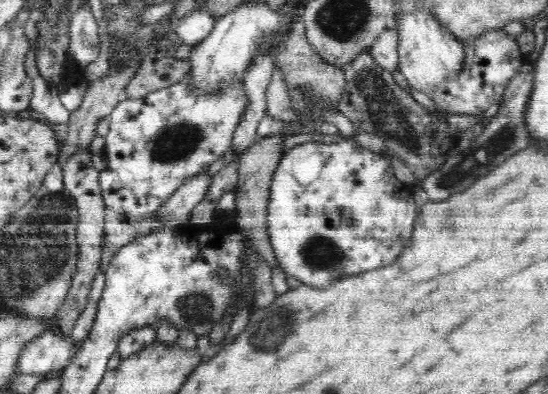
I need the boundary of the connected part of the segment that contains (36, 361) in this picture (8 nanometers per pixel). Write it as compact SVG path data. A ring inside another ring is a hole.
M45 333L33 339L17 361L17 373L47 374L63 370L80 354L82 344L73 344L71 335Z

